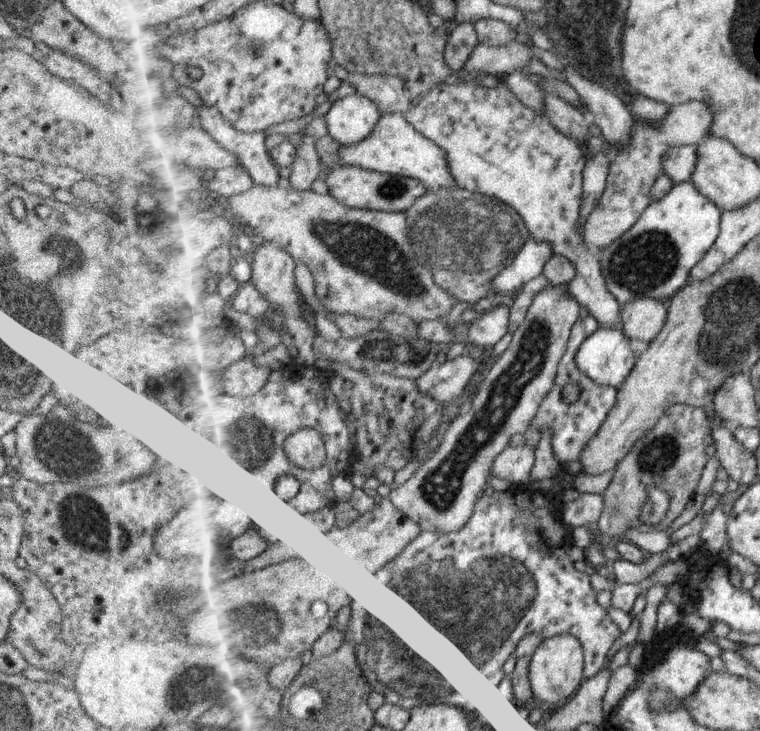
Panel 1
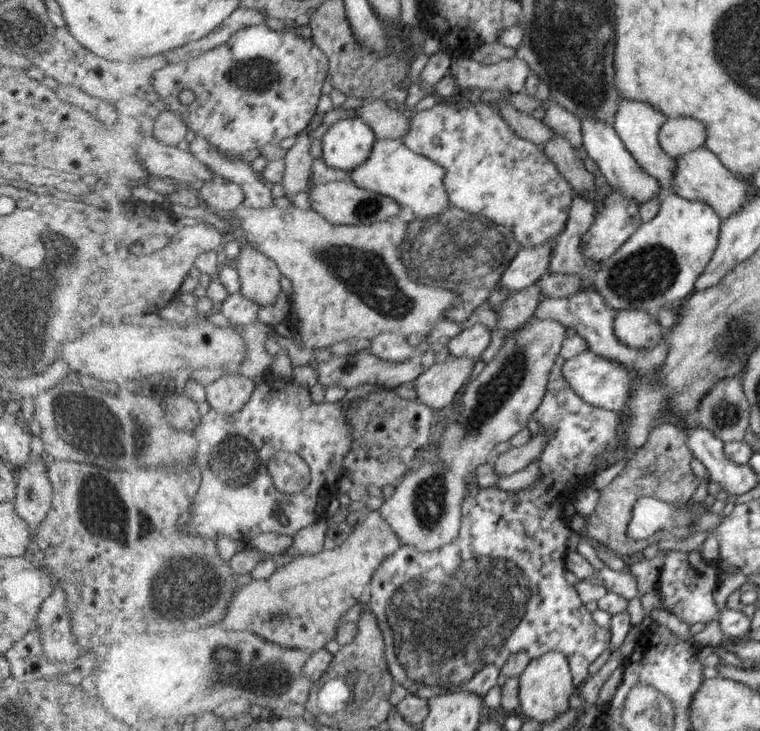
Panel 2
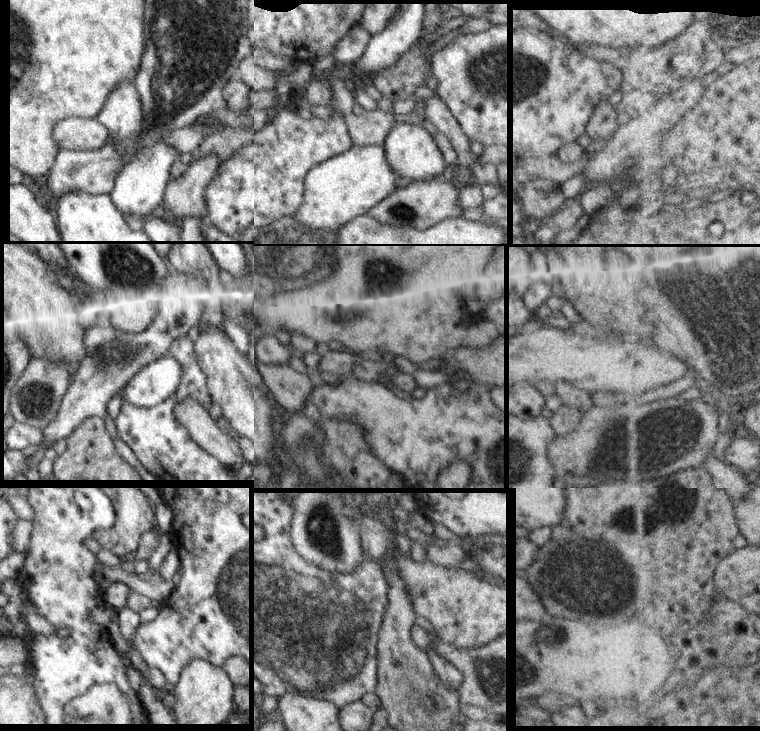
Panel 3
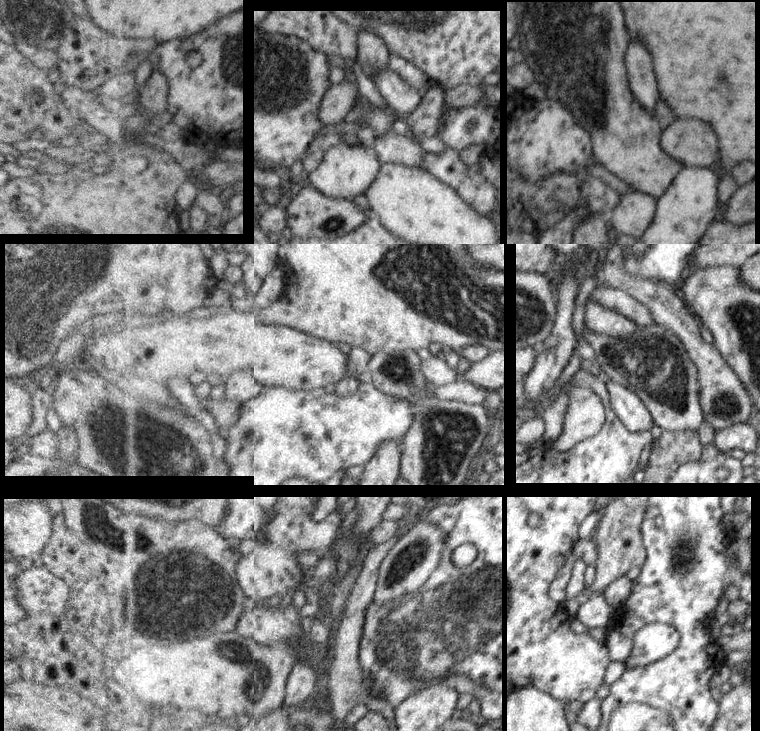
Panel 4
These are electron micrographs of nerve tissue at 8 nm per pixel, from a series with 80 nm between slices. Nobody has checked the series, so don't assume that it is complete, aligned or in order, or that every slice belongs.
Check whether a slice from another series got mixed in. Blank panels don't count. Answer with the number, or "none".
none

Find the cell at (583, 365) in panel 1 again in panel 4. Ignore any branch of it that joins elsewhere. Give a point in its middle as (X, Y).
(628, 405)

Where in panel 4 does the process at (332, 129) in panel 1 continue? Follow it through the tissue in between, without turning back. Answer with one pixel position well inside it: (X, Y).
(348, 171)

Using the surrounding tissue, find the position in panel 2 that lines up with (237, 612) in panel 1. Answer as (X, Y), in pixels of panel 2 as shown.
(262, 608)

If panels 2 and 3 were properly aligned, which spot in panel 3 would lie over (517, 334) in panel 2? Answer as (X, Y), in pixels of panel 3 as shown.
(233, 332)

